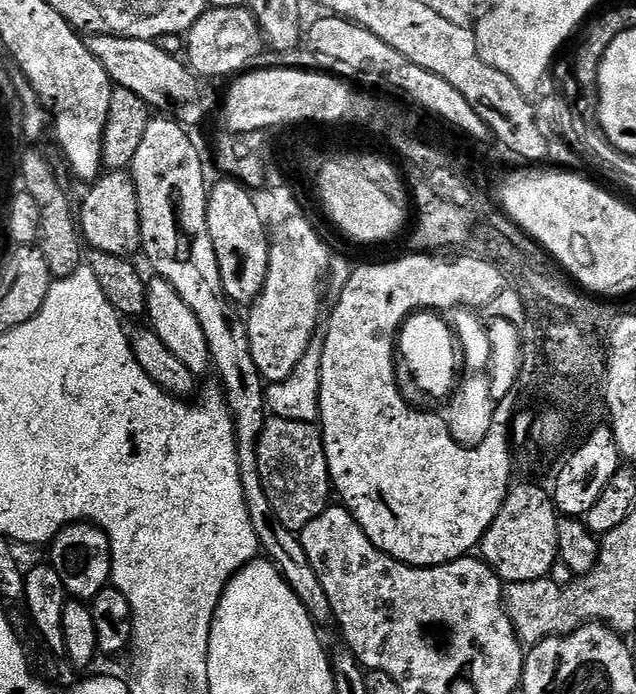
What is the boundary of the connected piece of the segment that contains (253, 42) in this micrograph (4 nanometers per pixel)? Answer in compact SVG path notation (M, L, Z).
M209 6L188 29L186 39L188 39L186 63L200 78L203 76L230 76L229 78L232 78L243 73L251 65L252 59L260 55L266 44L260 24L247 7Z

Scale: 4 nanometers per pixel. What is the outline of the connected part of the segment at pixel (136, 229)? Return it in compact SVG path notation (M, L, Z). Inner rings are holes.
M109 171L91 185L84 205L78 208L78 224L87 247L97 248L117 257L131 257L141 251L141 197L136 195L135 183L127 171Z

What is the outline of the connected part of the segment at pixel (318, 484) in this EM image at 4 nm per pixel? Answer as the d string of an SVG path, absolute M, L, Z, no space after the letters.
M276 414L273 420L265 419L256 442L256 457L266 498L270 498L270 506L274 506L274 514L278 514L282 526L299 533L330 507L328 499L334 496L334 485L328 472L324 433L315 423L287 420L282 414Z

